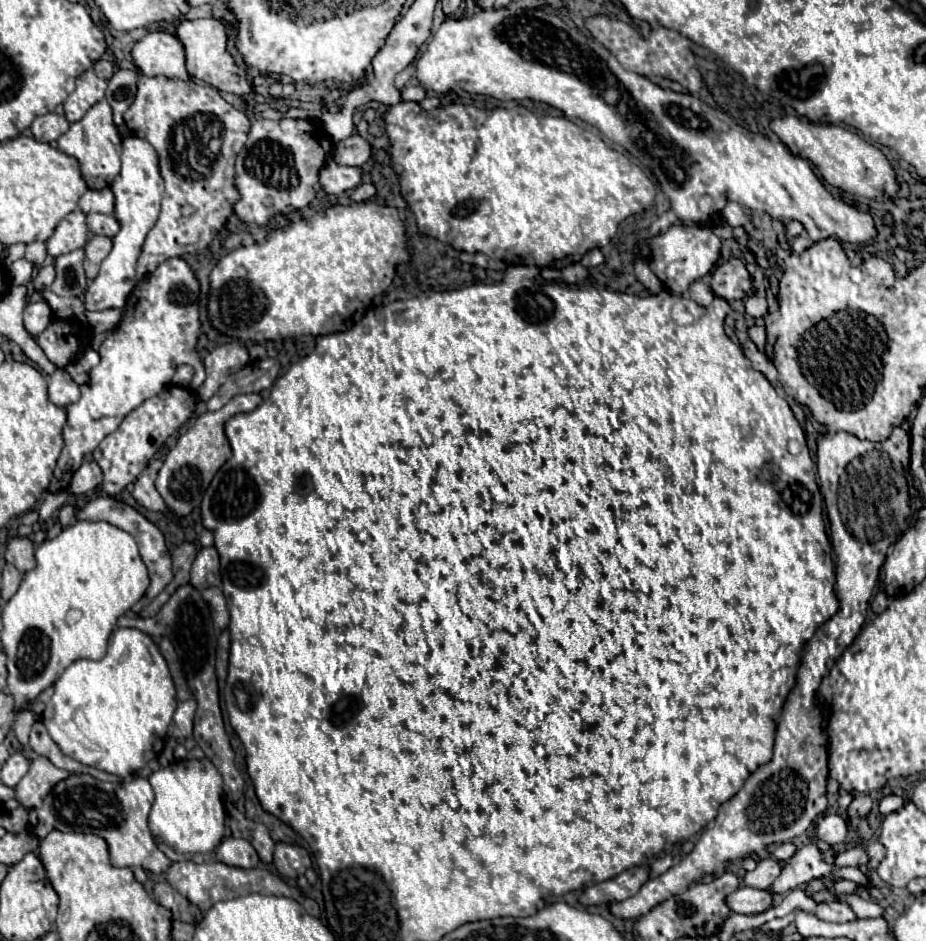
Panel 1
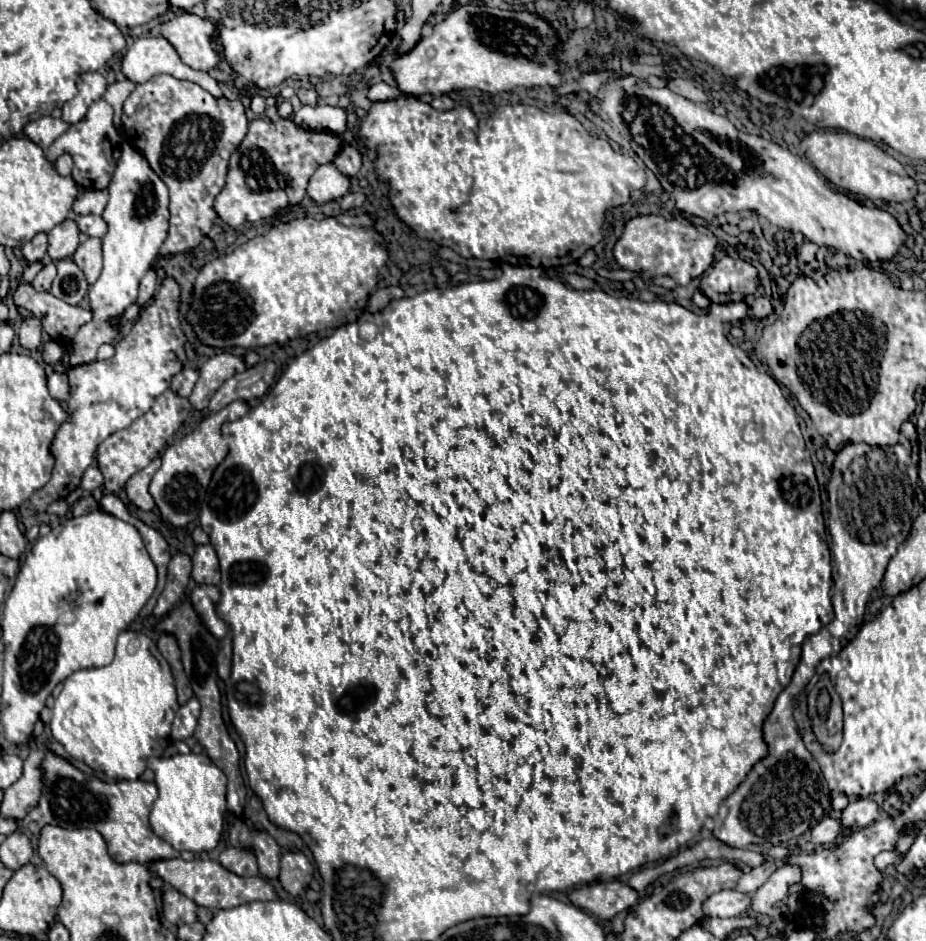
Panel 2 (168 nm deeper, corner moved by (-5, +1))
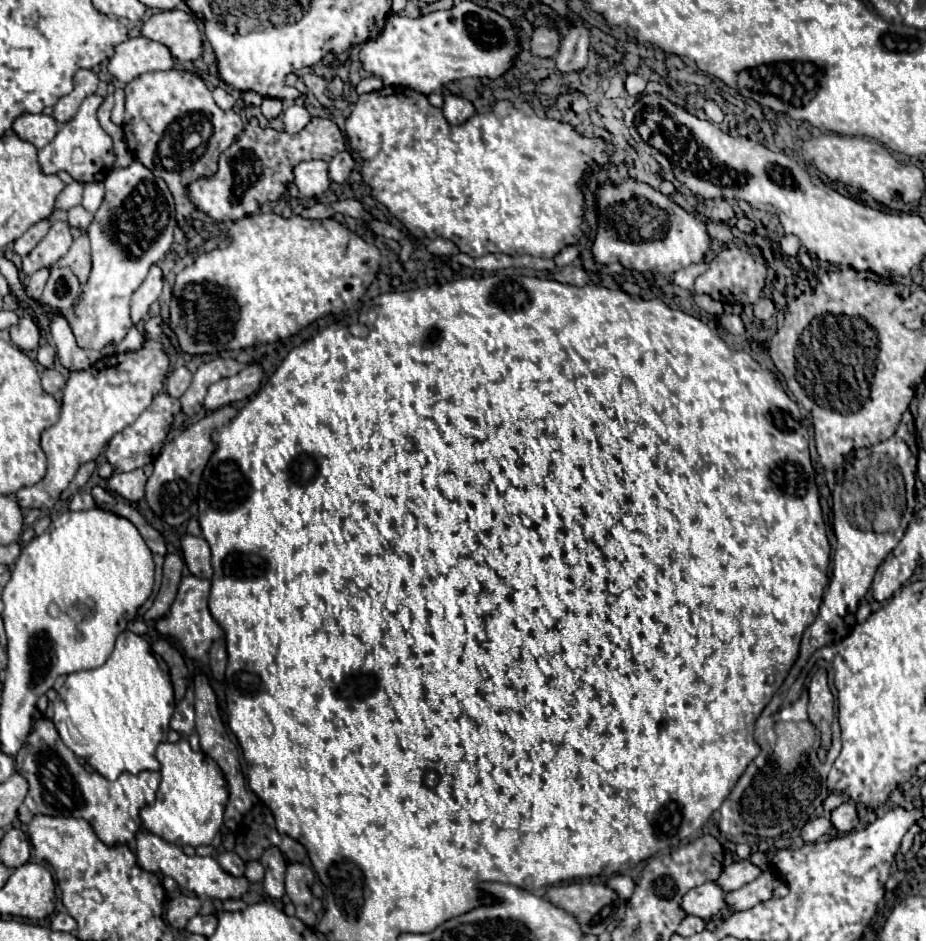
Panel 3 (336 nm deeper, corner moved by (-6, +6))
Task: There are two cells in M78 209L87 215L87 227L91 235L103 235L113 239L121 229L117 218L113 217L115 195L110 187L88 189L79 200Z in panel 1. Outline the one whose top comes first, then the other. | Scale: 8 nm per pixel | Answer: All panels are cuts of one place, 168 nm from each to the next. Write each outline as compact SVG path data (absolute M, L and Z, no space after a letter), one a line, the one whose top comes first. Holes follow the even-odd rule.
M110 187L99 190L88 189L79 200L78 209L83 213L100 213L113 215L115 210L115 195Z
M91 213L87 215L87 227L91 235L103 235L112 238L119 232L121 225L113 215Z

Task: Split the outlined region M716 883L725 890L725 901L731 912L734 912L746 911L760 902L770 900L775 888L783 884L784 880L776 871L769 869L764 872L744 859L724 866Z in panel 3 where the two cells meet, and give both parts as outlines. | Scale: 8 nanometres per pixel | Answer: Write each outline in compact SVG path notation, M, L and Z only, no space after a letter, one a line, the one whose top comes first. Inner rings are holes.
M749 860L735 861L730 866L724 866L723 873L718 876L716 883L721 886L726 893L739 890L739 888L753 882L764 871Z
M769 869L739 890L726 893L725 901L729 904L731 912L746 911L760 902L770 900L775 888L783 883L784 880L781 879L779 873Z

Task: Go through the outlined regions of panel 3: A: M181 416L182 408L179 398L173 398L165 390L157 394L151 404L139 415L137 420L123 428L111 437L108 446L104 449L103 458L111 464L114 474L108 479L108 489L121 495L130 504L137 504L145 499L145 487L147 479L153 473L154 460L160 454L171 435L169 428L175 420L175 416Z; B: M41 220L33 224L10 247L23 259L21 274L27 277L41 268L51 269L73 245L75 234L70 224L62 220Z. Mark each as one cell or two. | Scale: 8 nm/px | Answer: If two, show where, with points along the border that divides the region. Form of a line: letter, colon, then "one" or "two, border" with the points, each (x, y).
A: two, border (153, 463), (146, 463), (130, 471), (114, 473)
B: two, border (51, 219), (46, 233), (32, 250), (22, 258)

